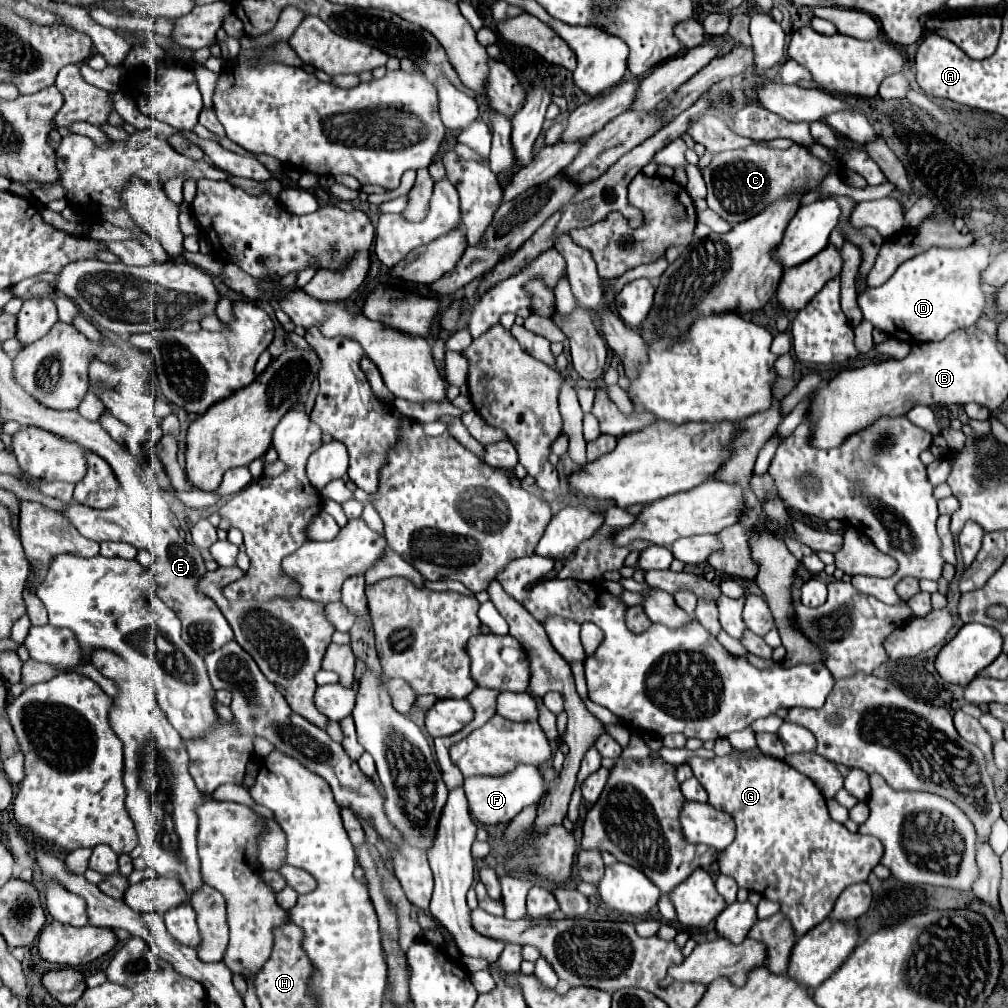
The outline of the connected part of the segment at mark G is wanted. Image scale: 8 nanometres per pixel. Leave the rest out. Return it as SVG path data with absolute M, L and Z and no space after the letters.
M725 755L713 759L689 757L685 763L709 793L709 803L731 813L737 823L735 841L725 851L721 851L717 861L721 873L733 877L739 887L779 903L781 913L791 921L795 937L803 937L809 929L827 919L839 893L853 883L867 881L869 873L879 863L883 853L881 841L869 835L851 833L845 825L833 821L827 813L825 797L817 785L785 761L767 755L759 759L737 759Z

